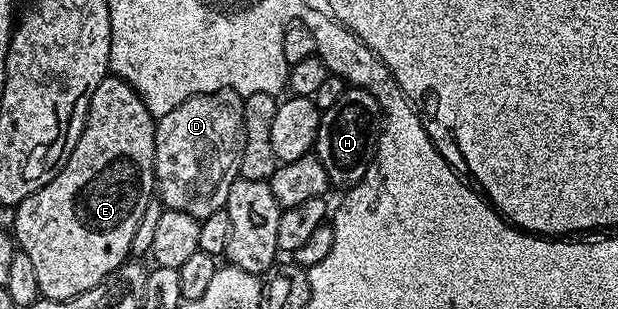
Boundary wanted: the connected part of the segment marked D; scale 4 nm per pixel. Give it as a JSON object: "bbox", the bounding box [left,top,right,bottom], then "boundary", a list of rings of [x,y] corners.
{"bbox":[154,91,244,221],"boundary":[[[234,91],[194,95],[176,105],[172,113],[157,116],[154,181],[163,208],[183,211],[199,221],[225,208],[228,189],[240,178],[238,170],[244,153],[242,101],[243,96]]]}

